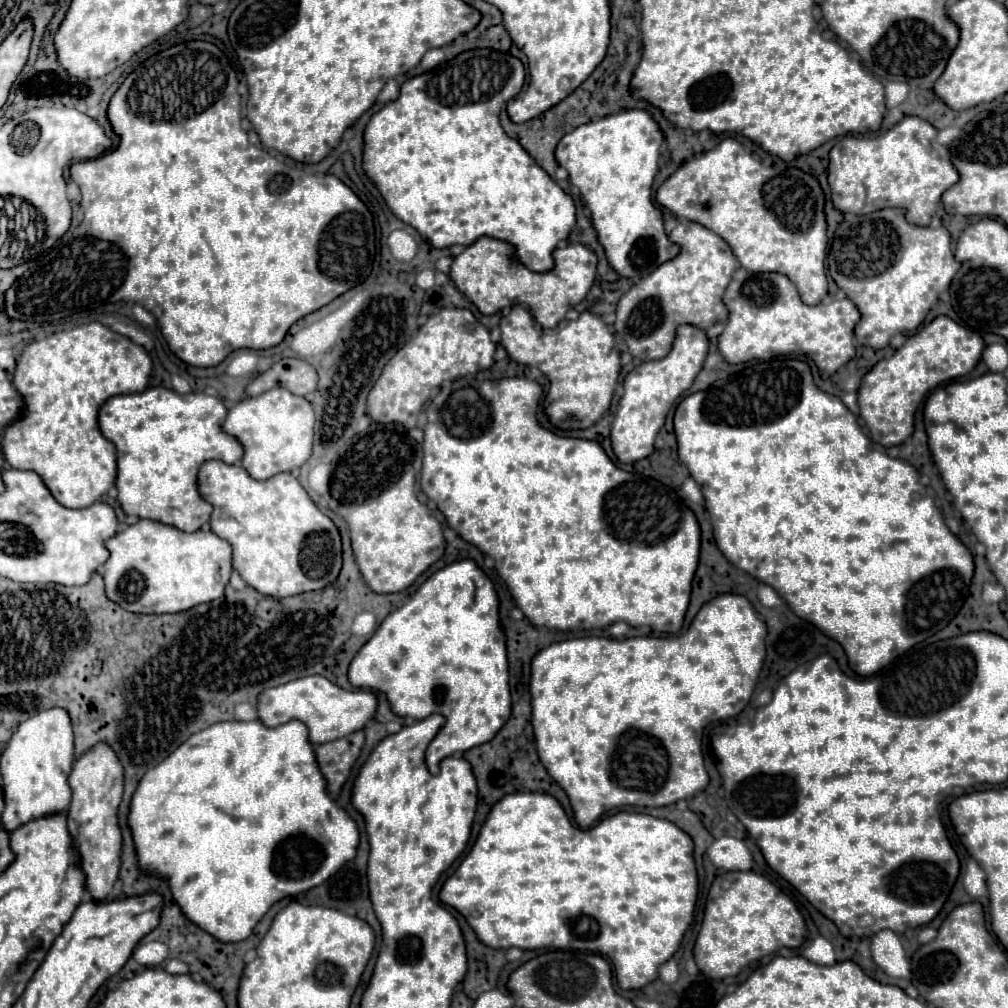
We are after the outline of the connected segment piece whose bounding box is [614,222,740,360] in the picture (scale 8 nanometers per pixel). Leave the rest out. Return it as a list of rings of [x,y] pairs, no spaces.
[[[680,222],[670,232],[670,240],[680,244],[680,254],[634,284],[618,302],[614,330],[626,342],[630,354],[640,360],[664,358],[672,350],[680,324],[694,324],[706,330],[716,322],[728,320],[722,294],[740,266],[728,242],[698,222]]]

